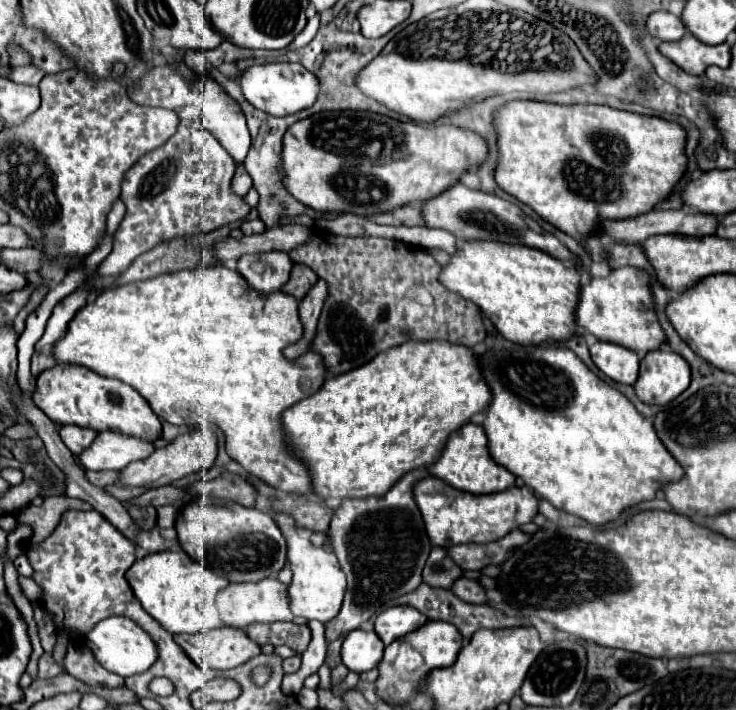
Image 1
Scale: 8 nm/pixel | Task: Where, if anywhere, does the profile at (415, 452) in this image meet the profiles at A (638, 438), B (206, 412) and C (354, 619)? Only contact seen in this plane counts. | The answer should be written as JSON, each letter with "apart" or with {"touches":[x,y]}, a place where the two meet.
{"A":{"touches":[486,382]},"B":{"touches":[286,439]},"C":{"touches":[388,489]}}

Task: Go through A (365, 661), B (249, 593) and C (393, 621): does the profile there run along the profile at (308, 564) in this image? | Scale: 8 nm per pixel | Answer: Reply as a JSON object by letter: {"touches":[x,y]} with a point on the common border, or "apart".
{"A":"apart","B":{"touches":[289,603]},"C":"apart"}

